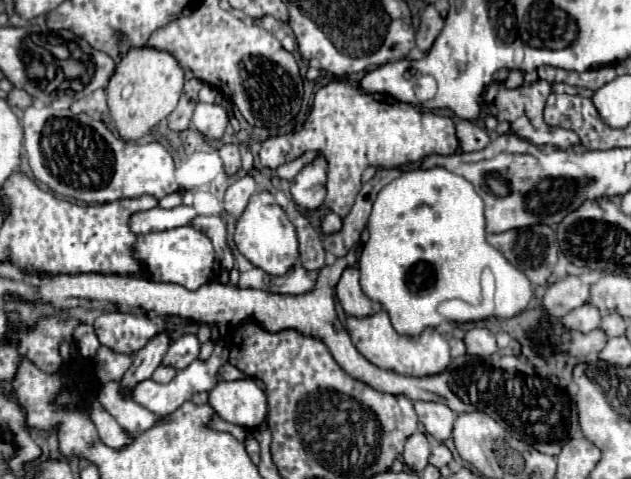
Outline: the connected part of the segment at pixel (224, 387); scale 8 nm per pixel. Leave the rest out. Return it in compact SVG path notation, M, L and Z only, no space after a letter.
M221 380L209 392L209 404L219 418L253 430L267 418L267 394L255 384L255 380Z

